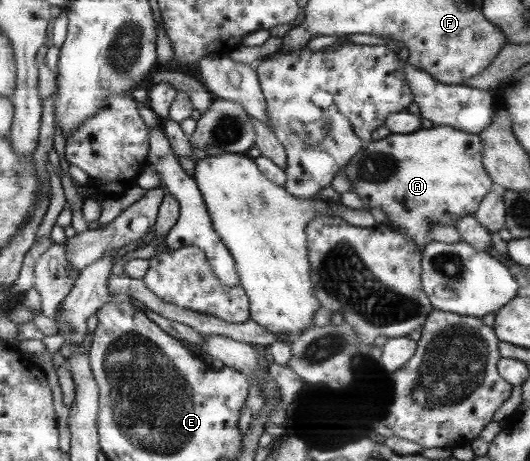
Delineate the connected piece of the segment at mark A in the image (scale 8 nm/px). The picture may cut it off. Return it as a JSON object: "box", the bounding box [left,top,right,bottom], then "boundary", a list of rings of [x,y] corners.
{"box":[341,125,494,247],"boundary":[[[447,125],[422,127],[410,134],[389,134],[375,140],[353,155],[341,171],[369,210],[378,207],[384,211],[390,223],[420,247],[431,240],[430,231],[436,225],[455,226],[462,217],[473,216],[494,183],[482,162],[481,136]]]}

